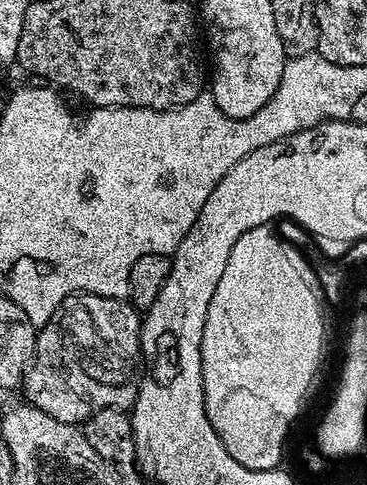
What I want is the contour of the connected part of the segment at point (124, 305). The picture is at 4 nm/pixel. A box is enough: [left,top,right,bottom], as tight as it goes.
[20,293,143,426]

